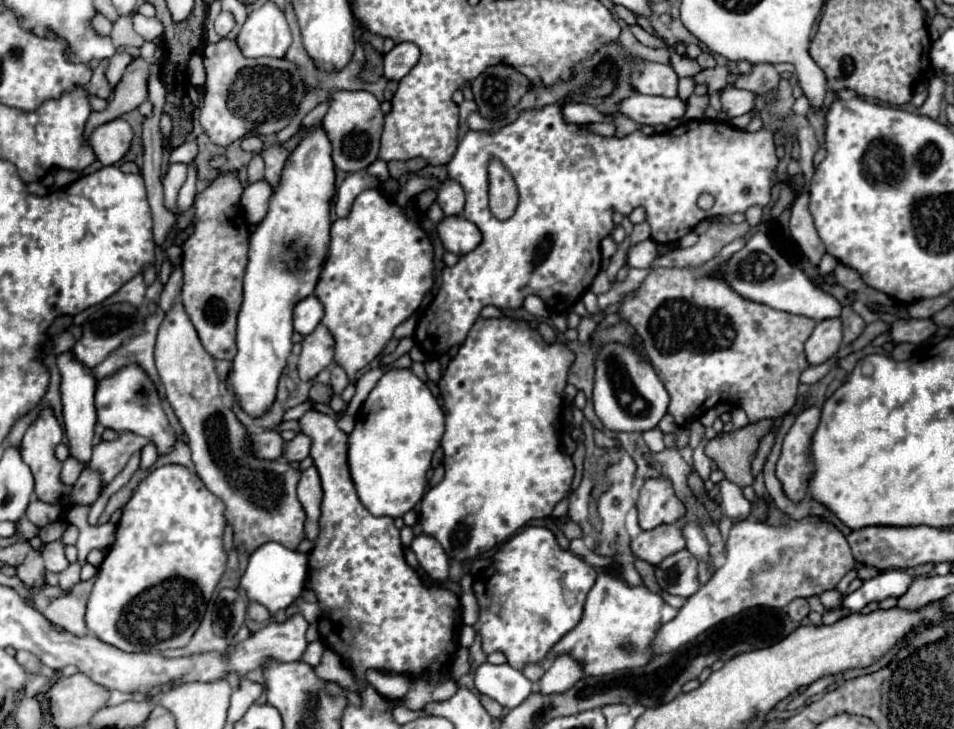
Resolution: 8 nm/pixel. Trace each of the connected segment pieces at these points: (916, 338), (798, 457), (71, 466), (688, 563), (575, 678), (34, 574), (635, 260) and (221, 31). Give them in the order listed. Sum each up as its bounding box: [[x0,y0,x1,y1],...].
[[890,320,936,344],[776,406,820,502],[60,456,88,484],[656,550,700,598],[538,654,584,696],[18,550,48,590],[628,240,658,268],[214,12,234,38]]

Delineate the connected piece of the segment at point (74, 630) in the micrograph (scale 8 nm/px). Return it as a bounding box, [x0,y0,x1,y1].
[34,582,92,636]

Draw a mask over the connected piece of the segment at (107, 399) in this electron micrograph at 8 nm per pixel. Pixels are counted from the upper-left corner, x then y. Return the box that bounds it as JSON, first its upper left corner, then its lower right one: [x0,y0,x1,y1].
[96,362,176,452]

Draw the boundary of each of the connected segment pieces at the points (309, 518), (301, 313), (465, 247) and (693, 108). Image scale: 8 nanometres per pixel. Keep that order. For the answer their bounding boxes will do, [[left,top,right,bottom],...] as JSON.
[[298,466,322,540],[294,296,324,336],[436,216,482,254],[684,94,708,120]]

